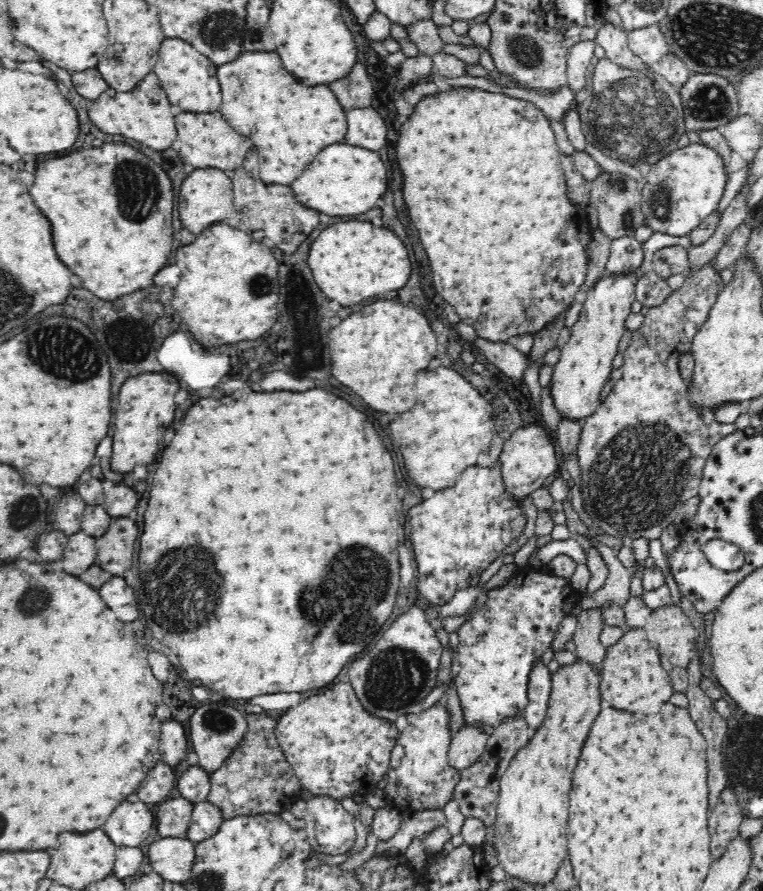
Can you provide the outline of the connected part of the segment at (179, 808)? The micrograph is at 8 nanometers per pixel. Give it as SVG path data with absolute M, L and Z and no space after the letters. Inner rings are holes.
M182 797L167 799L155 806L156 828L160 838L187 838L193 804Z

